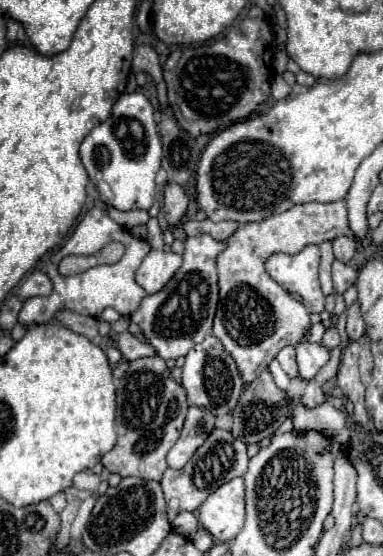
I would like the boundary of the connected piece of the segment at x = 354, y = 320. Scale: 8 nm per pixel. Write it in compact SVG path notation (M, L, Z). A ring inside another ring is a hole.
M354 303L354 305L348 309L346 333L348 333L350 341L358 341L358 339L366 333L366 325L364 325L364 319L362 319L362 315L360 315L360 305L358 305L358 303Z

